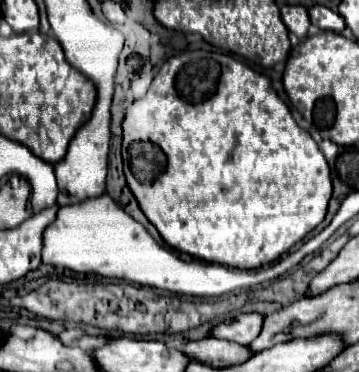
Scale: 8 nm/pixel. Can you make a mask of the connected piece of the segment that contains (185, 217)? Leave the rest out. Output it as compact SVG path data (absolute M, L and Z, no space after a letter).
M201 49L201 51L183 51L179 55L169 57L161 65L159 73L155 75L149 91L141 99L135 99L133 105L127 109L121 127L123 127L123 159L131 171L131 173L125 171L127 185L135 195L145 217L155 225L155 229L161 233L165 243L169 243L177 251L189 253L195 259L209 261L209 263L219 263L219 265L237 267L237 269L257 269L279 259L283 253L287 253L295 243L299 243L309 231L313 231L325 219L327 203L331 199L331 171L323 153L319 151L313 137L295 123L289 107L271 89L269 77L253 71L233 55Z

